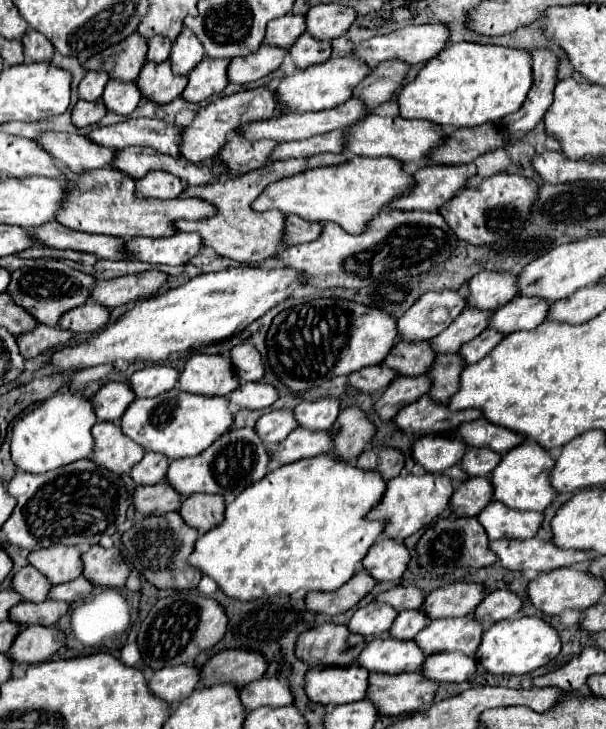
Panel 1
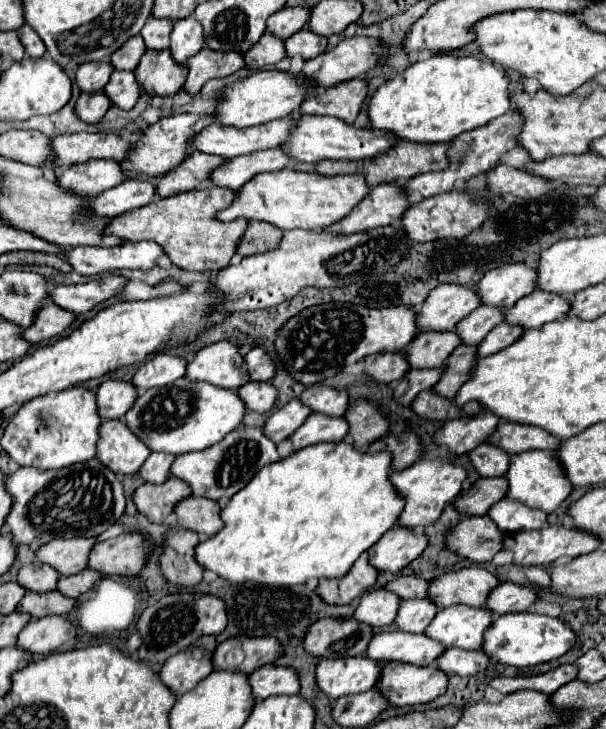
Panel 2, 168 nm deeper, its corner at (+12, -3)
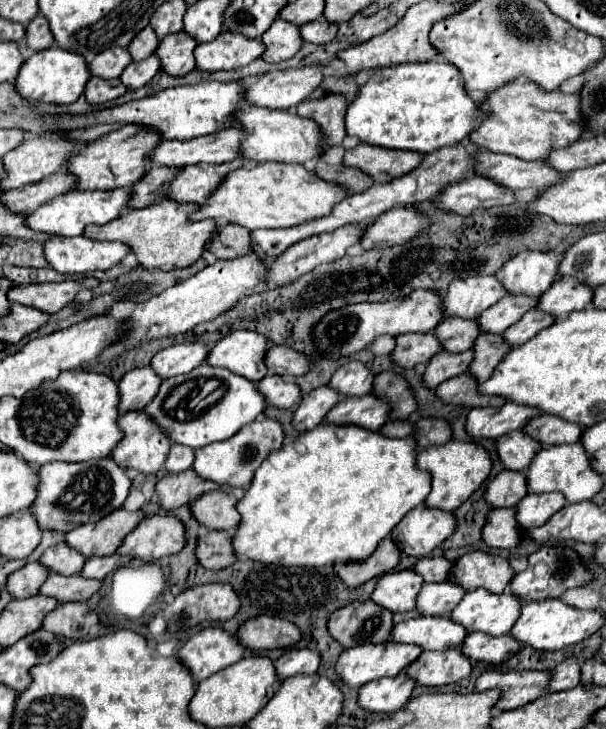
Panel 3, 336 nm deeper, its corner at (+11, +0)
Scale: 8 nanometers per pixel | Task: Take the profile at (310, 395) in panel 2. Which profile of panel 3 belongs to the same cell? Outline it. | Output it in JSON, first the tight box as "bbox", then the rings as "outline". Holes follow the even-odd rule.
{"bbox":[329,361,373,397],"outline":[[[349,361],[337,369],[337,373],[329,379],[329,387],[341,393],[343,397],[363,397],[371,393],[373,373],[359,361]]]}

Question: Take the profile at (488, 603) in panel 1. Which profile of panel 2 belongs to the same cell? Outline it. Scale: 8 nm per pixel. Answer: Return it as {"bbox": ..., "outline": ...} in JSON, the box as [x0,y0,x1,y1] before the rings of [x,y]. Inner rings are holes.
{"bbox":[488,582,538,614],"outline":[[[502,582],[498,588],[492,590],[488,598],[488,608],[494,614],[508,614],[508,612],[524,612],[536,602],[538,590],[534,586],[516,586],[512,582]]]}

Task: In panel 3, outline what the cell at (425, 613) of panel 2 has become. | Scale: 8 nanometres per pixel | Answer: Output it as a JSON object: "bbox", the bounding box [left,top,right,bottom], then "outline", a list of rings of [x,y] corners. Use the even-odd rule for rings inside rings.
{"bbox":[415,581,465,617],"outline":[[[449,581],[425,583],[417,595],[415,609],[425,617],[445,617],[451,613],[457,601],[461,601],[463,595],[465,591],[457,585],[449,585]]]}

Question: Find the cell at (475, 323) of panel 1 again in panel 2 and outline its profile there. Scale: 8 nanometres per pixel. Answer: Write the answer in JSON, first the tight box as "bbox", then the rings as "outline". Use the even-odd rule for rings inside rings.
{"bbox":[456,306,506,344],"outline":[[[480,306],[470,316],[458,322],[456,332],[460,334],[464,344],[480,344],[480,340],[484,340],[484,336],[494,326],[504,322],[504,316],[506,316],[506,308],[502,310],[496,306]]]}

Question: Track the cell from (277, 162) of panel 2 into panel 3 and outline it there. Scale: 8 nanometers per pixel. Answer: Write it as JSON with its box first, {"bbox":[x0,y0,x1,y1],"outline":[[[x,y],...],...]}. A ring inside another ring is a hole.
{"bbox":[169,163,235,203],"outline":[[[221,163],[221,165],[189,165],[185,167],[169,189],[169,199],[179,203],[203,203],[211,197],[217,187],[225,181],[225,177],[235,169],[235,163]]]}

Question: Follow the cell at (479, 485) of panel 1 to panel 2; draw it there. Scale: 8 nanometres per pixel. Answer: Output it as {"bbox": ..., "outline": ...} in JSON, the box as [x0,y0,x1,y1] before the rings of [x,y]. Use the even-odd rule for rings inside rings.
{"bbox":[454,478,504,516],"outline":[[[480,478],[470,492],[464,492],[454,500],[454,506],[458,512],[476,516],[476,514],[486,514],[496,500],[504,498],[504,478]]]}

